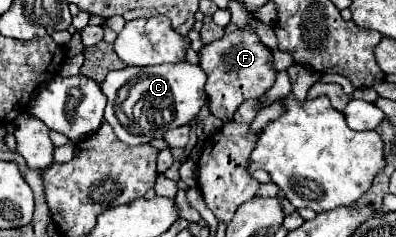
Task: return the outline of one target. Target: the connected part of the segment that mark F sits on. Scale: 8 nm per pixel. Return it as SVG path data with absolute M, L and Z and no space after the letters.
M235 24L225 28L225 36L201 48L199 66L207 72L205 92L209 96L209 110L221 120L233 120L235 110L249 98L261 98L275 82L271 50L265 48L251 28L239 30Z

